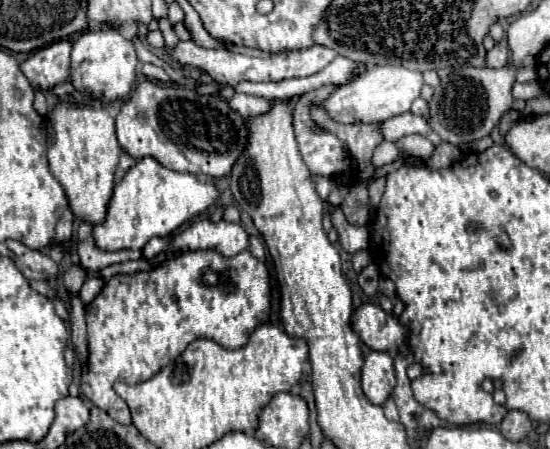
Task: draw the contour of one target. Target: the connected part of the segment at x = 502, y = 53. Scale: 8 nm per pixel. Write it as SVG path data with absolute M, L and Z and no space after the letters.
M505 42L495 44L495 48L487 54L487 66L489 68L503 68L509 64L509 46Z

